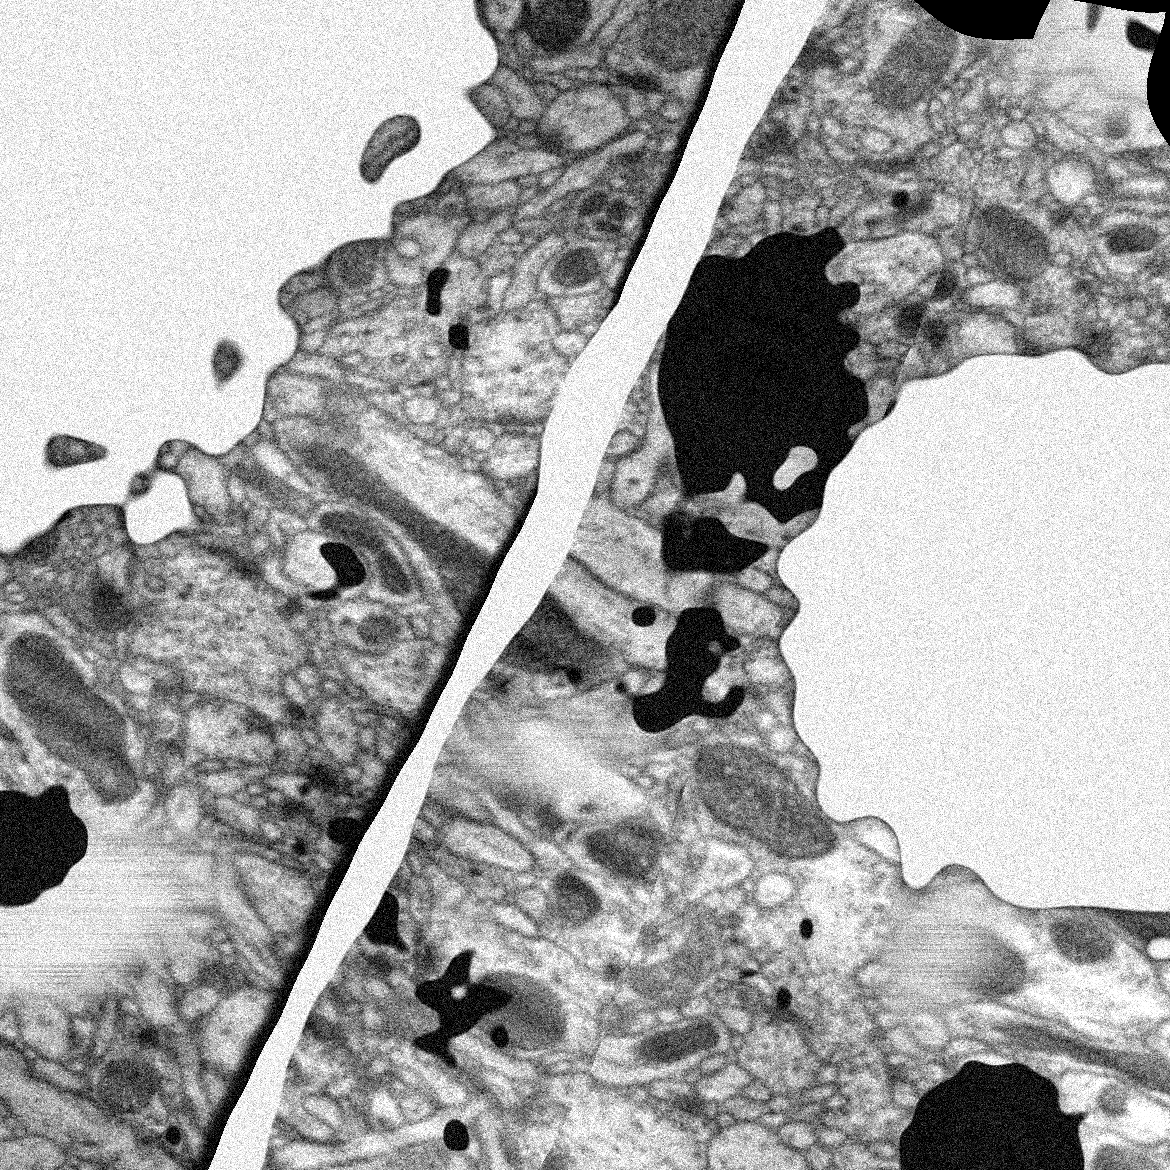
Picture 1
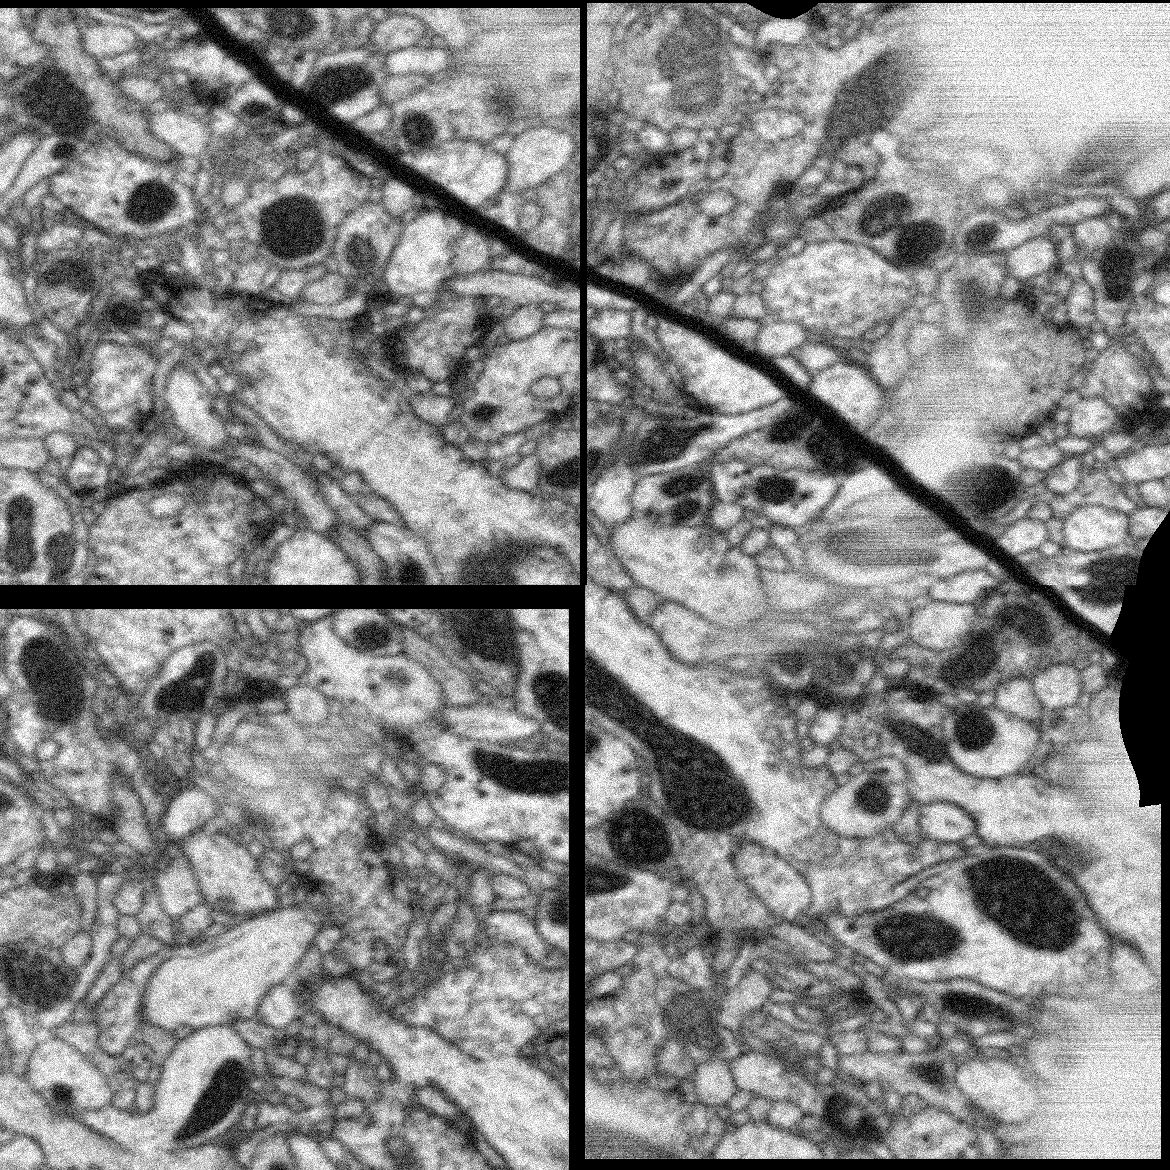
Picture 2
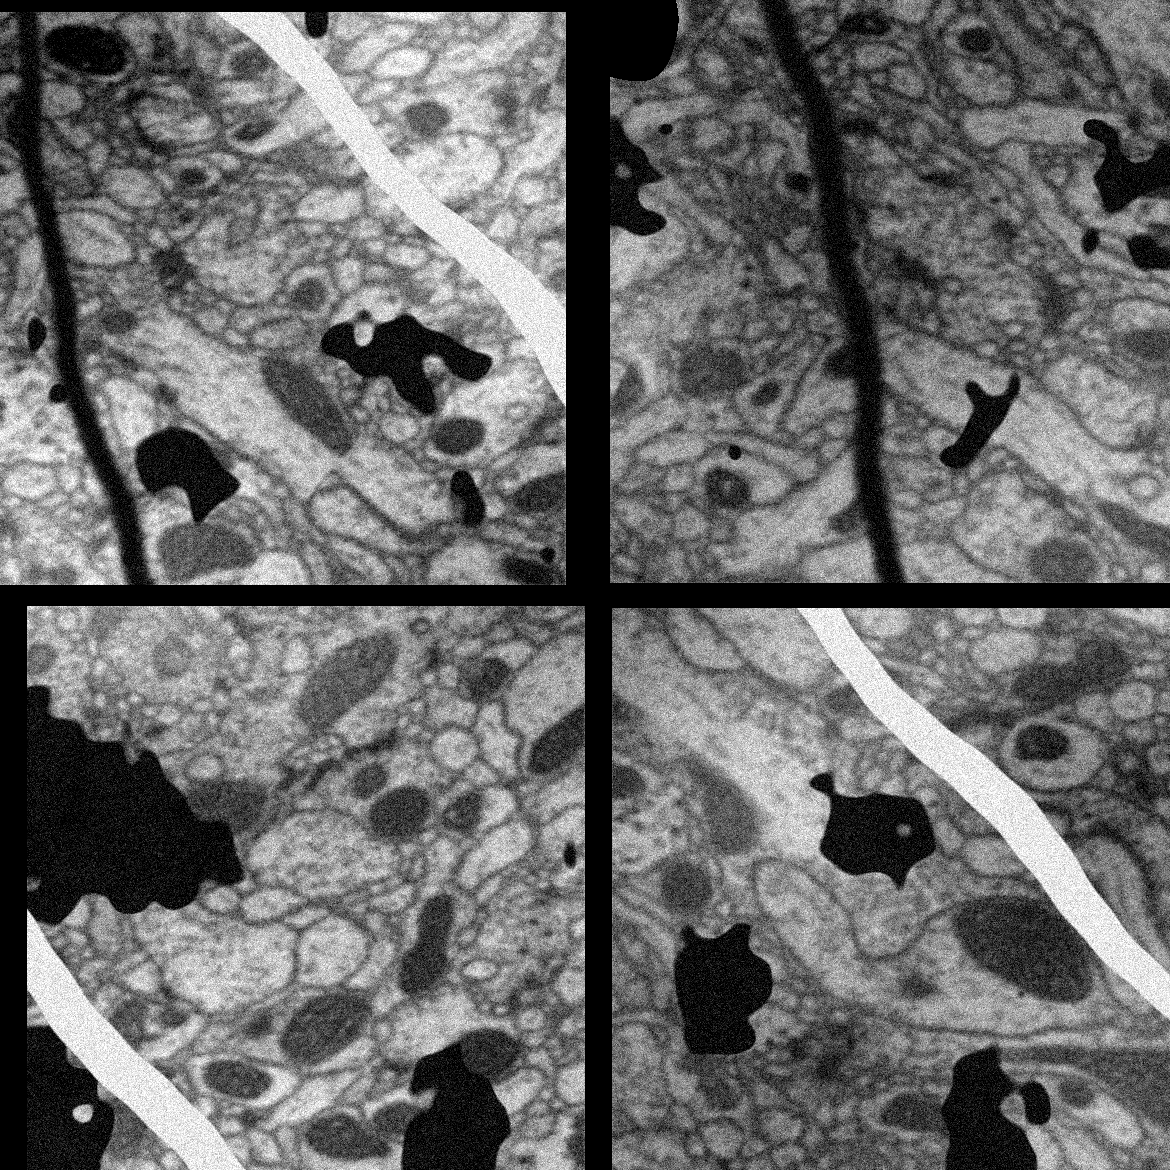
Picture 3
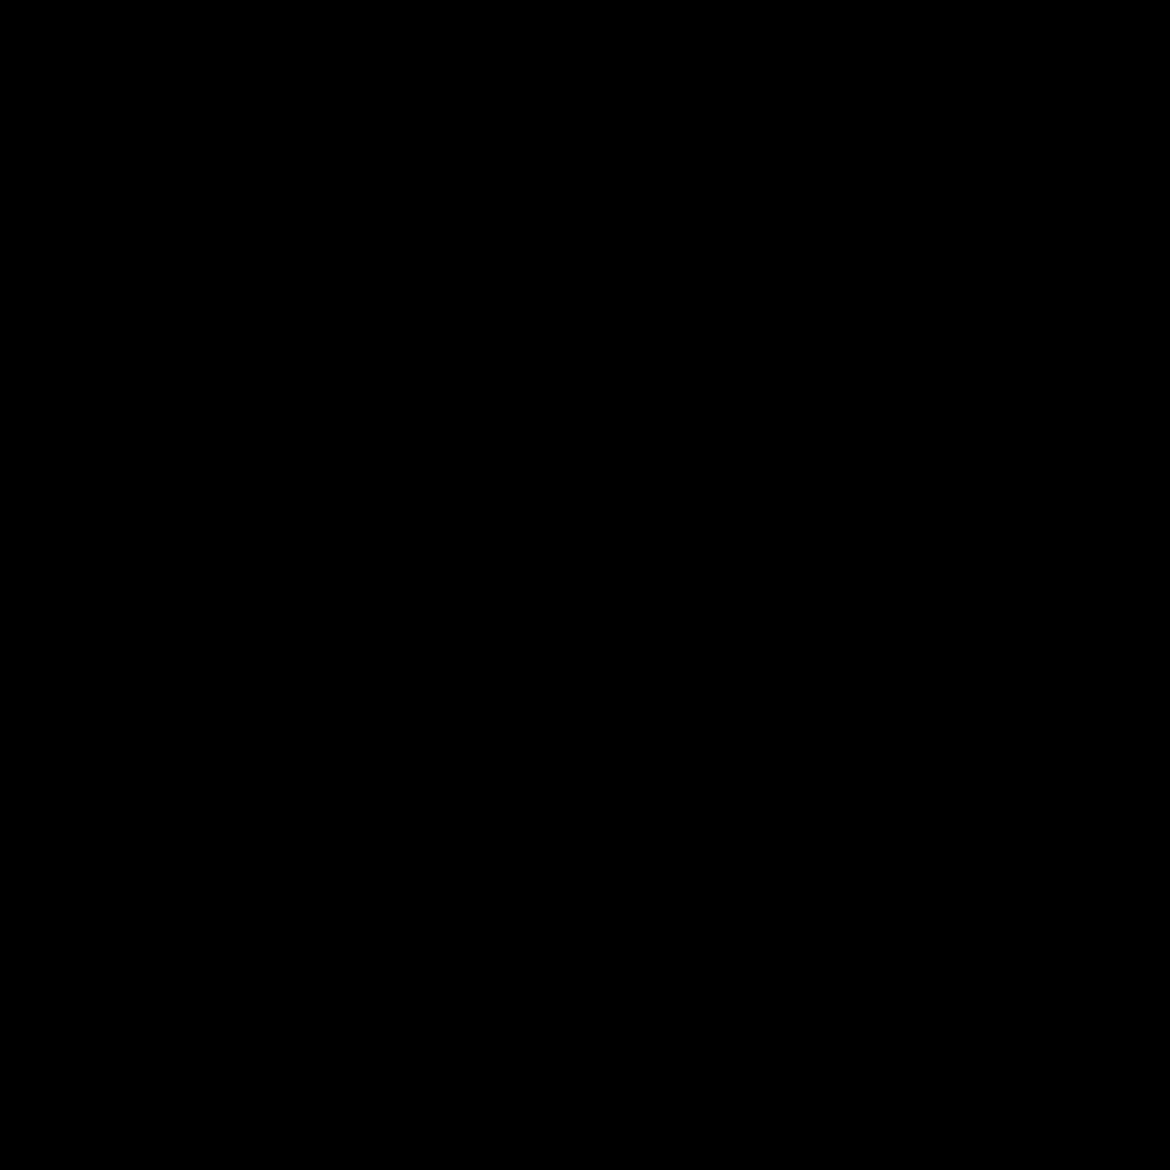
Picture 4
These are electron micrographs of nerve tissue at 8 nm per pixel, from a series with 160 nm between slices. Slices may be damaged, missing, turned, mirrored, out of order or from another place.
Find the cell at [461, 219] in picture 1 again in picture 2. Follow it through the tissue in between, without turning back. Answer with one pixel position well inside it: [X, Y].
[422, 260]

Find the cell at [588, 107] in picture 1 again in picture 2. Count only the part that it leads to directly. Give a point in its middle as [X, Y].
[540, 154]

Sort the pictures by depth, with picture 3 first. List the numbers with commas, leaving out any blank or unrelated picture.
3, 2, 1

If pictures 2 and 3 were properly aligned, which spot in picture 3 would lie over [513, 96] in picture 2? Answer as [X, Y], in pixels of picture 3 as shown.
[512, 95]

